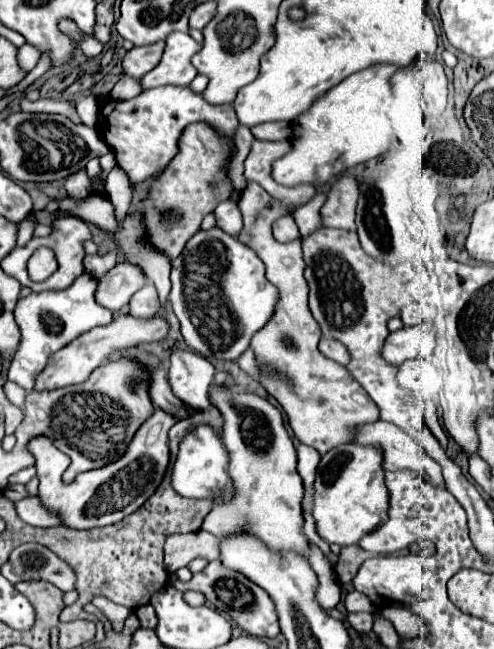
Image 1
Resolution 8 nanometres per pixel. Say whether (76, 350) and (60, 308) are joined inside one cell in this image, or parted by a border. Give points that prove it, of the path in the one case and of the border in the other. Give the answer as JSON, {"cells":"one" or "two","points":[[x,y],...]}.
{"cells":"two","points":[[50,359],[52,359],[54,354],[57,354],[57,351],[66,347],[71,341],[97,327]]}

